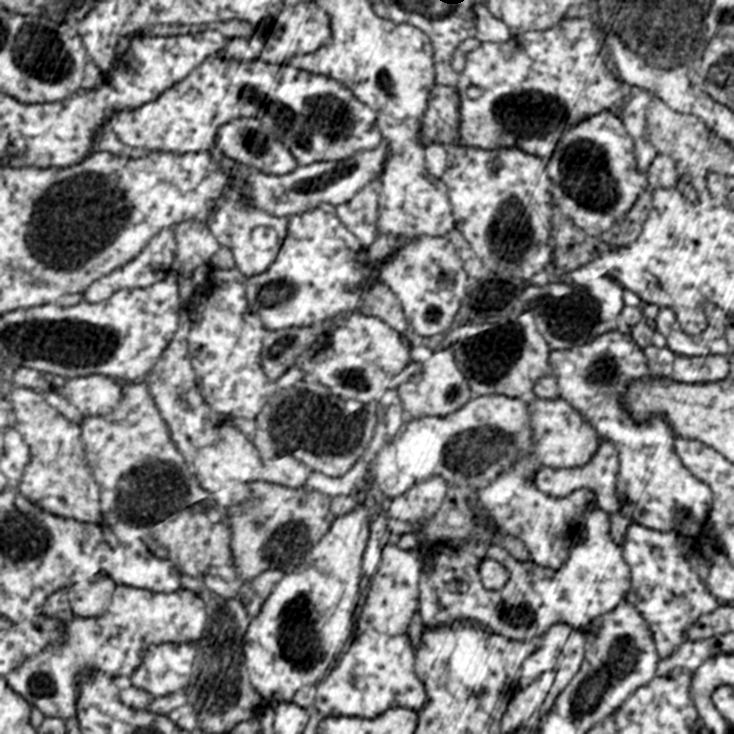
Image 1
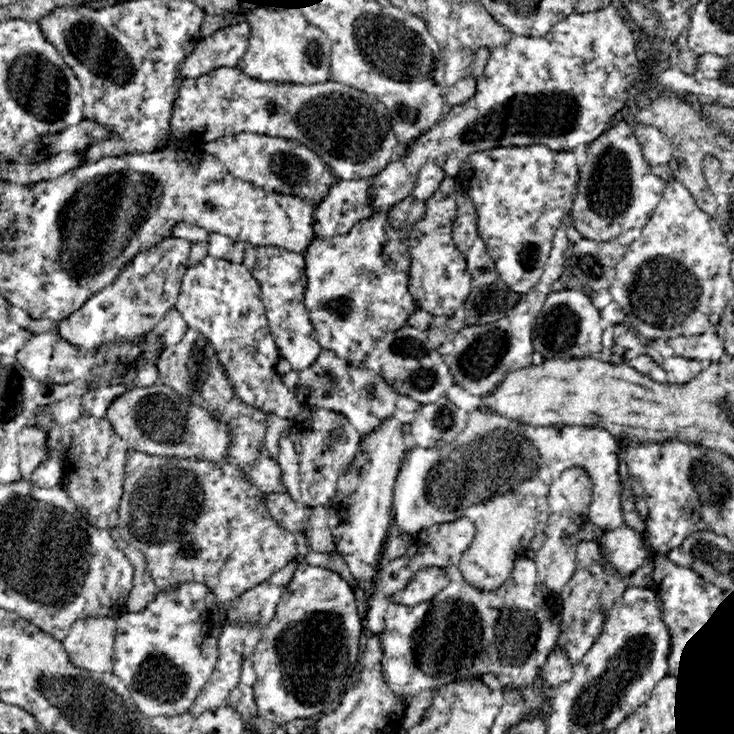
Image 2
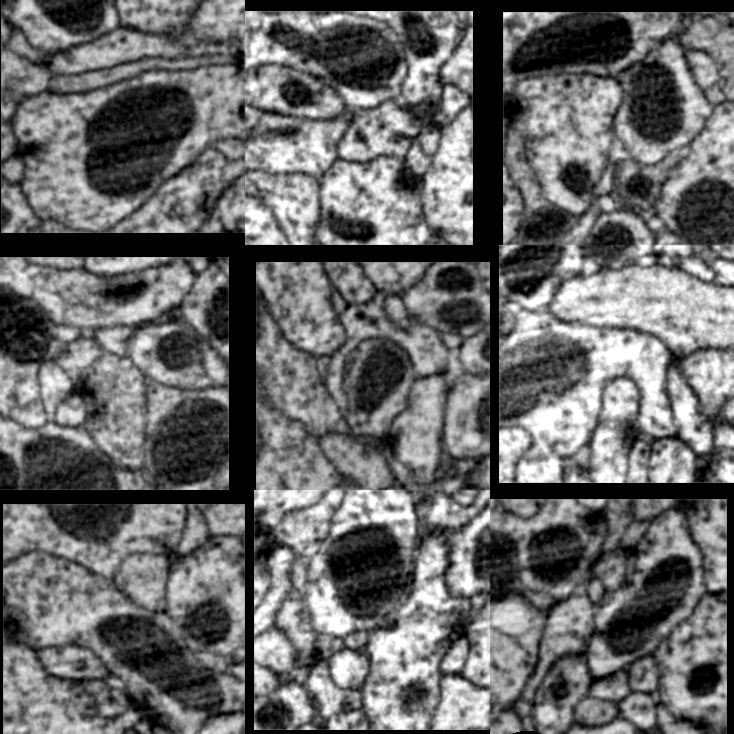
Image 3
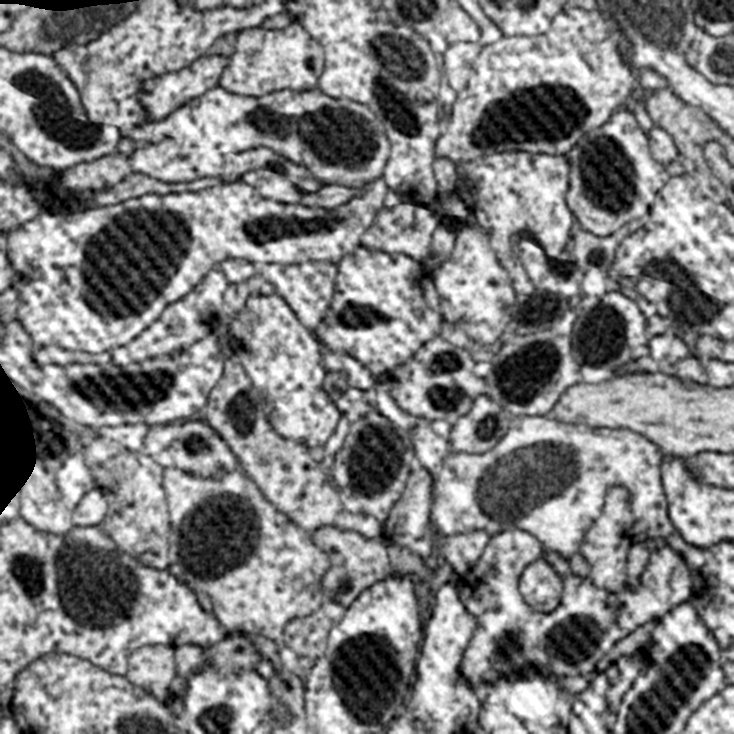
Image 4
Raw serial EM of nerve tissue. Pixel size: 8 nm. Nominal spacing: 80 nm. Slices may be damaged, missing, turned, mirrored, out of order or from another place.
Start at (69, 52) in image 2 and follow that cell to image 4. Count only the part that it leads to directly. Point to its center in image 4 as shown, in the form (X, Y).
(162, 38)

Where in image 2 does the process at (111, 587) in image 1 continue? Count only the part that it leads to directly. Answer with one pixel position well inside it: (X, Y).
(90, 643)

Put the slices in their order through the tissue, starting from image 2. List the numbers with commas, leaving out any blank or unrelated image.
2, 3, 4, 1

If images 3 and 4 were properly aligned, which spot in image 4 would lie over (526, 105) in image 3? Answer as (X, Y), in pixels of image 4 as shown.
(481, 182)

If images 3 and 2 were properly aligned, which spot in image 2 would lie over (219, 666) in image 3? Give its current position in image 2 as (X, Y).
(167, 729)

